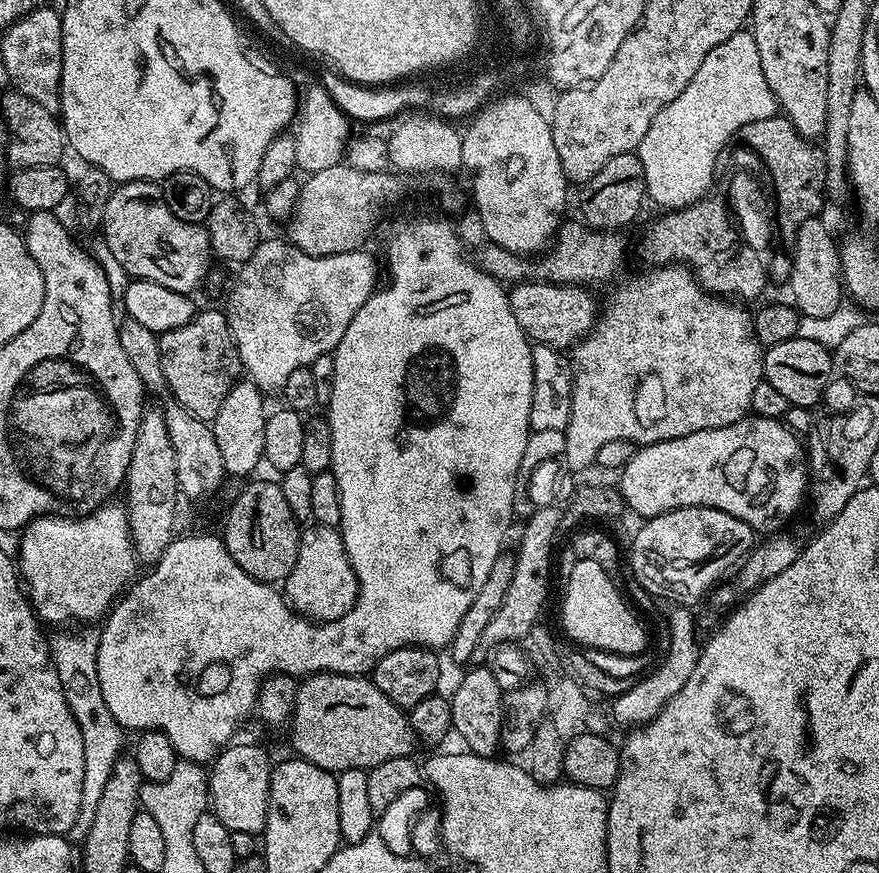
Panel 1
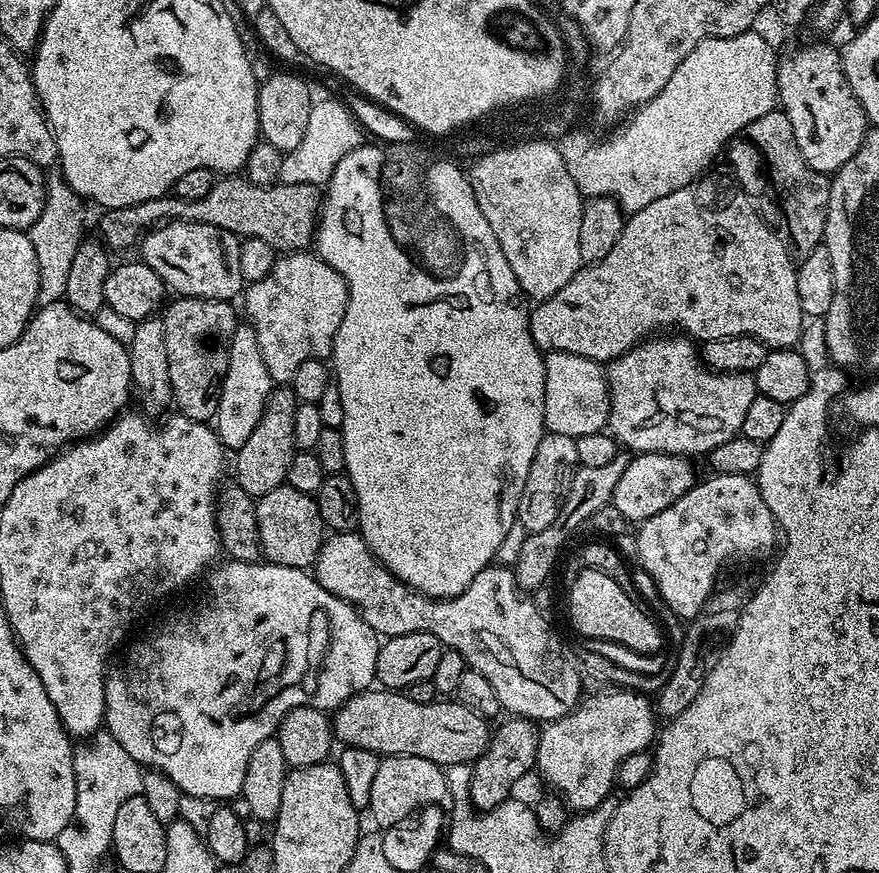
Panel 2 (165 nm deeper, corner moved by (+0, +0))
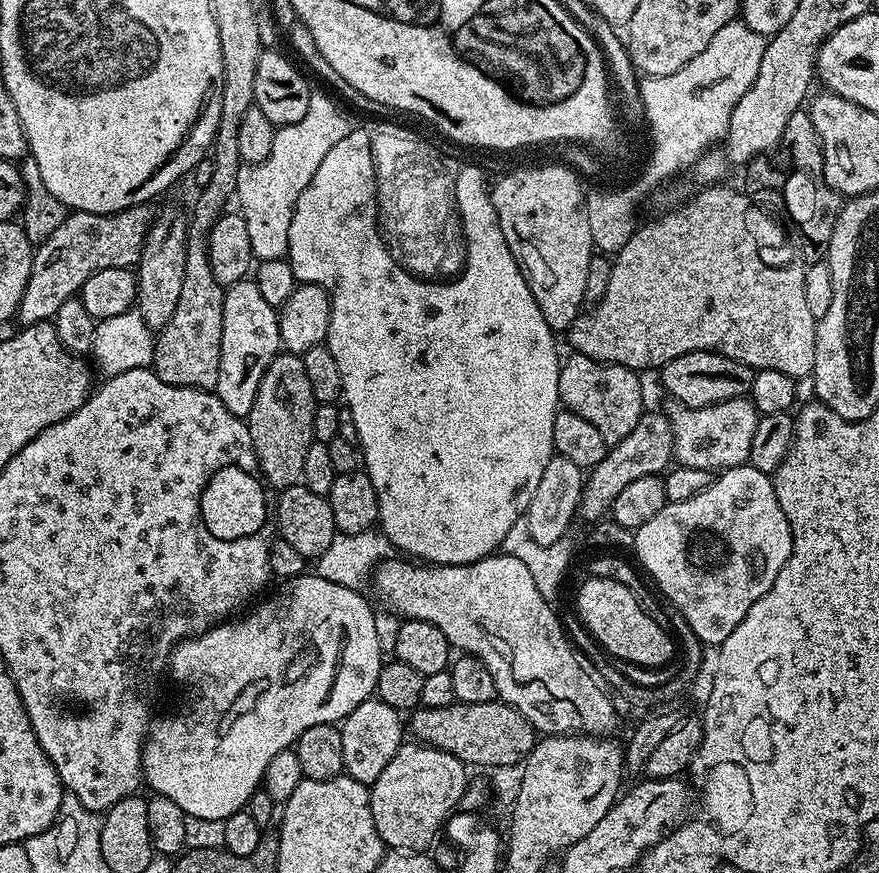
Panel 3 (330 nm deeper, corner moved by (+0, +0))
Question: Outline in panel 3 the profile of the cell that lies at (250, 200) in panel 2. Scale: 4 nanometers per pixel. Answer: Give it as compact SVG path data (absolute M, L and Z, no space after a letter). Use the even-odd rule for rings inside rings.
M151 203L139 204L114 214L69 211L62 224L33 251L30 278L18 313L19 323L27 326L51 321L58 314L58 306L73 299L86 278L98 274L98 270L139 265L144 243L152 229L152 207Z

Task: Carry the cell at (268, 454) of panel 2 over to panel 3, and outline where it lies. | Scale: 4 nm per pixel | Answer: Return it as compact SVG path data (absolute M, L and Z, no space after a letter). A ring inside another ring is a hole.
M281 351L270 362L266 374L262 374L262 386L258 386L254 406L250 406L250 414L246 418L250 442L254 446L254 454L256 455L256 463L259 464L260 475L266 481L269 489L283 490L301 483L306 450L310 450L310 446L314 443L316 405L314 390L310 390L310 378L306 378L303 355Z

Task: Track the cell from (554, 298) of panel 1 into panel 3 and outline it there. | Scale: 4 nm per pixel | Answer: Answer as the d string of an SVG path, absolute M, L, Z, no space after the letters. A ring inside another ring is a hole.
M696 208L681 210L680 214L674 214L670 210L670 218L664 217L664 222L658 222L655 218L649 219L649 224L641 223L636 231L615 253L611 261L612 273L610 274L610 286L606 286L606 294L602 302L598 302L591 310L585 311L578 317L568 329L566 339L572 343L573 353L585 356L591 360L597 360L603 364L617 364L627 368L645 370L653 368L659 370L666 362L678 358L682 354L691 352L717 352L731 360L742 362L753 370L765 368L766 370L782 370L782 374L790 374L794 378L807 377L814 366L814 350L816 349L816 326L818 321L814 314L806 307L806 293L804 290L805 263L801 259L797 264L700 264L700 214Z

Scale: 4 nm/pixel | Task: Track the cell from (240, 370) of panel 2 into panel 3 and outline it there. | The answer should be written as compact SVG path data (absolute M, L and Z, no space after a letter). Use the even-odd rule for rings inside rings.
M245 278L227 285L222 302L222 354L218 358L218 382L214 391L222 406L230 410L230 414L248 417L250 406L254 406L254 398L258 394L258 386L262 386L262 374L266 374L270 362L281 348L280 317L277 309L272 308L266 298L262 298L262 290L258 290L255 279Z

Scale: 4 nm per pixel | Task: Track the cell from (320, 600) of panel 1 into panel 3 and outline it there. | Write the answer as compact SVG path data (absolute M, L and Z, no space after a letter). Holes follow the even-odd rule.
M493 554L473 564L434 564L413 562L408 558L380 561L374 573L376 592L384 599L383 607L404 620L430 622L446 634L448 643L461 653L477 656L494 678L496 695L530 721L540 734L562 736L583 734L607 737L618 724L616 710L597 673L576 657L553 605L538 594L530 570L518 558Z

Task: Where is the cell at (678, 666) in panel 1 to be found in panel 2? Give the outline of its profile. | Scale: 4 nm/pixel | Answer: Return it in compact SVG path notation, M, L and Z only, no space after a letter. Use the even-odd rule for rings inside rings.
M611 690L581 699L576 709L539 729L535 771L560 796L569 809L588 812L609 799L616 775L630 754L645 751L657 739L657 713L645 693Z

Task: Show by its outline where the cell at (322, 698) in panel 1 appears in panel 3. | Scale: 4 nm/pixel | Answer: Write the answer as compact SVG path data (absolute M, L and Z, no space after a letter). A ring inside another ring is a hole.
M499 699L481 704L461 704L459 702L450 706L438 706L437 708L417 707L411 713L410 732L417 741L429 744L440 750L446 750L448 754L454 754L465 766L477 764L480 768L508 768L511 764L523 765L524 759L534 750L538 739L538 733L529 720L518 710L514 710Z

